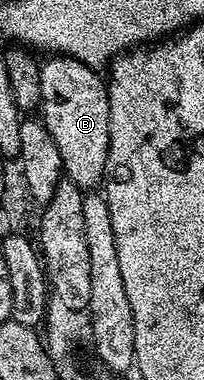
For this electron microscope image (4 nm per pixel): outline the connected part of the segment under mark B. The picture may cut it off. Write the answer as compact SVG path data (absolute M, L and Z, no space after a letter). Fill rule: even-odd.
M52 54L48 61L40 64L40 81L42 82L42 98L39 111L50 138L54 138L54 146L58 146L58 154L62 154L64 175L81 190L96 190L105 183L108 171L108 147L110 146L110 102L108 101L108 84L100 77L101 73L88 64L78 62L73 56Z

